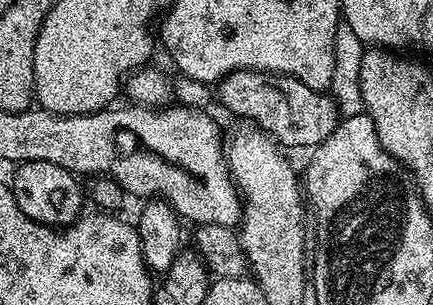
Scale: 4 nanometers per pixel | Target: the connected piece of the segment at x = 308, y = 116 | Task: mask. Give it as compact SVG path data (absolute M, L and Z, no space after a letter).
M240 70L233 72L218 81L216 85L218 100L234 116L243 116L243 121L262 129L268 136L274 137L275 141L283 149L306 148L313 150L318 145L323 144L336 130L340 119L340 111L334 105L334 100L330 97L329 91L317 92L312 90L312 86L304 86L295 76L279 76L277 72L253 72L252 70Z

